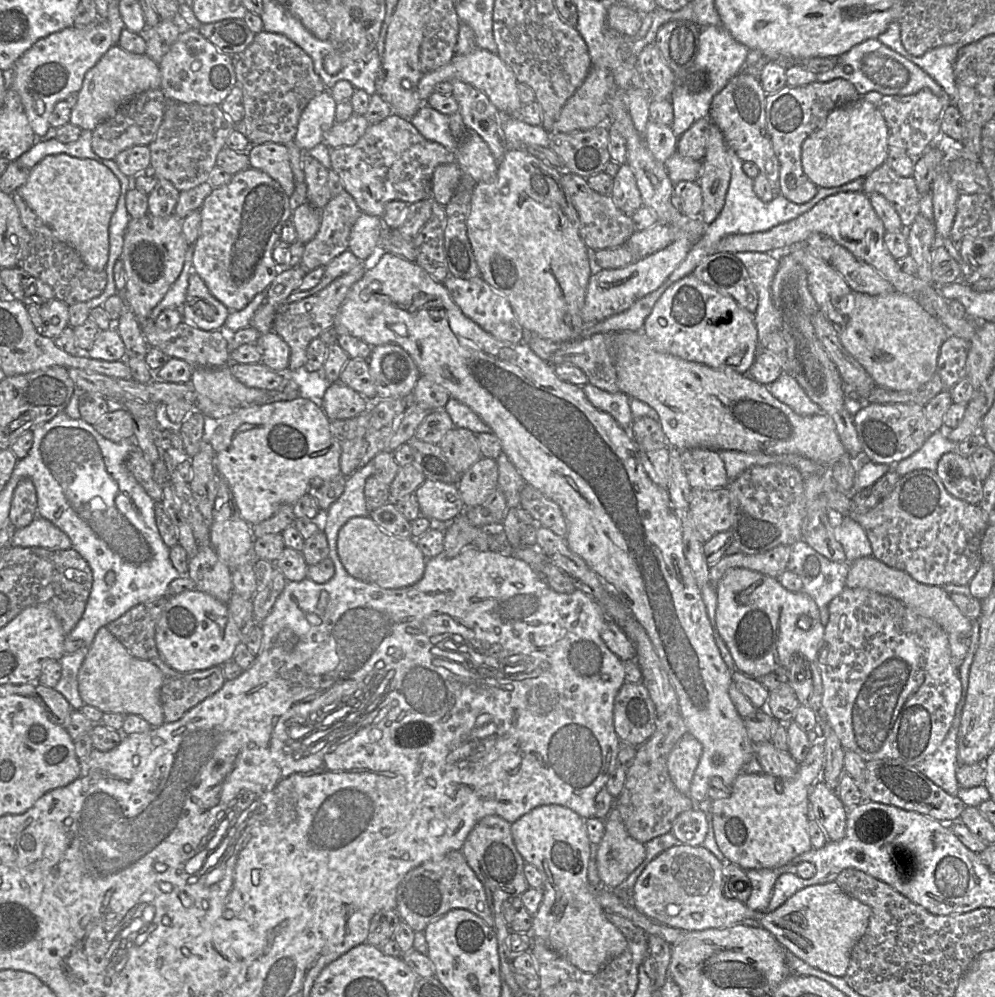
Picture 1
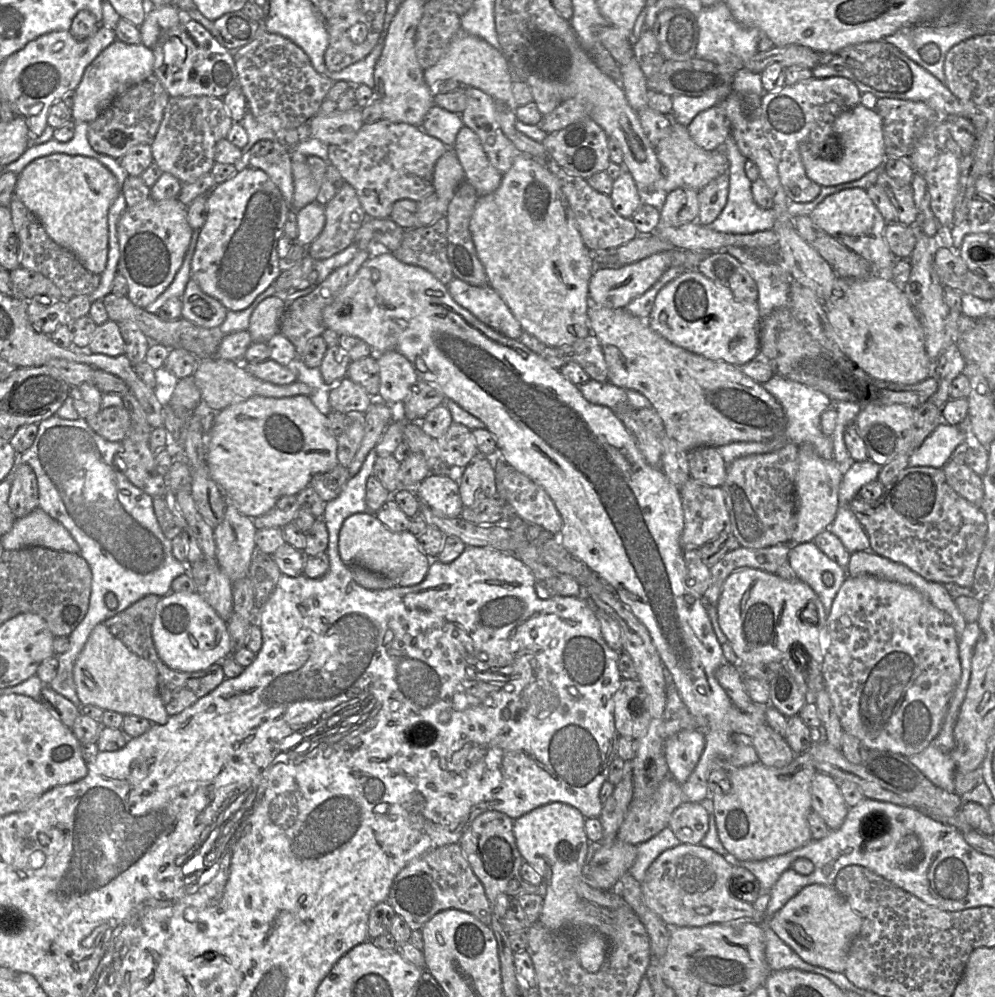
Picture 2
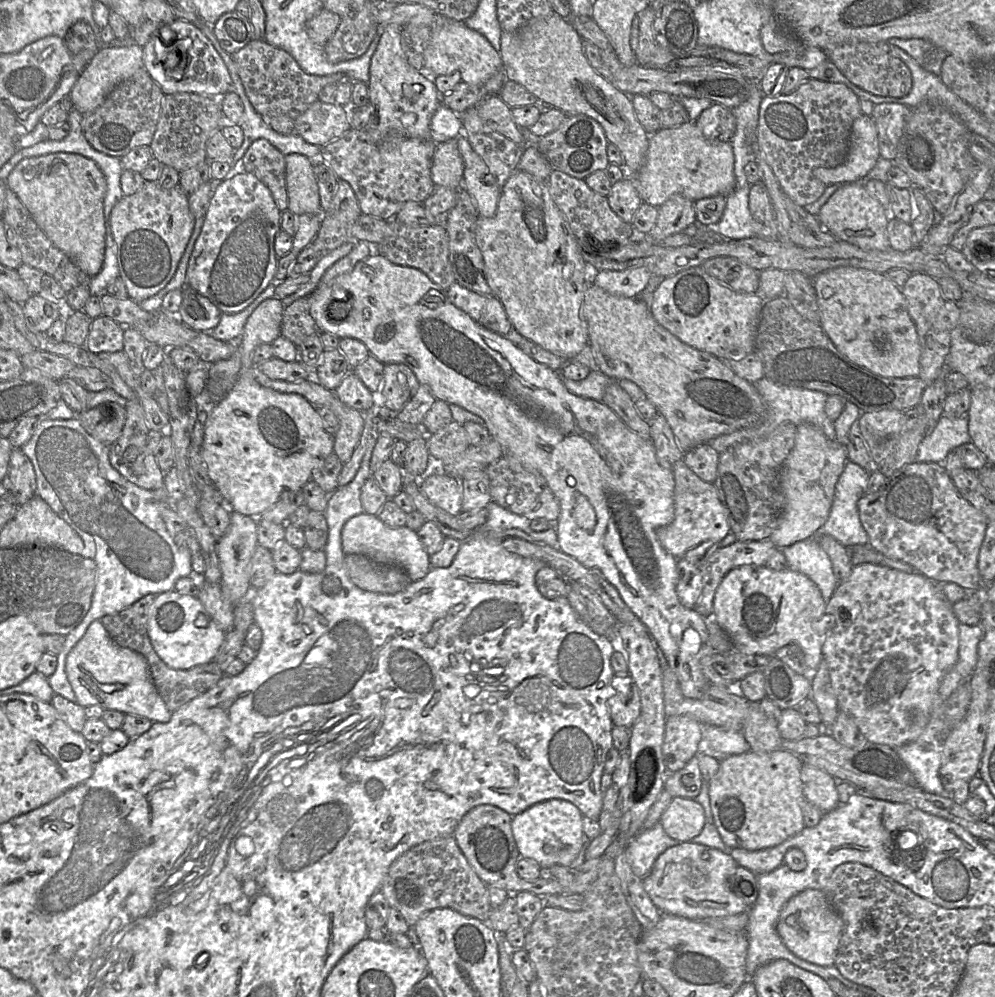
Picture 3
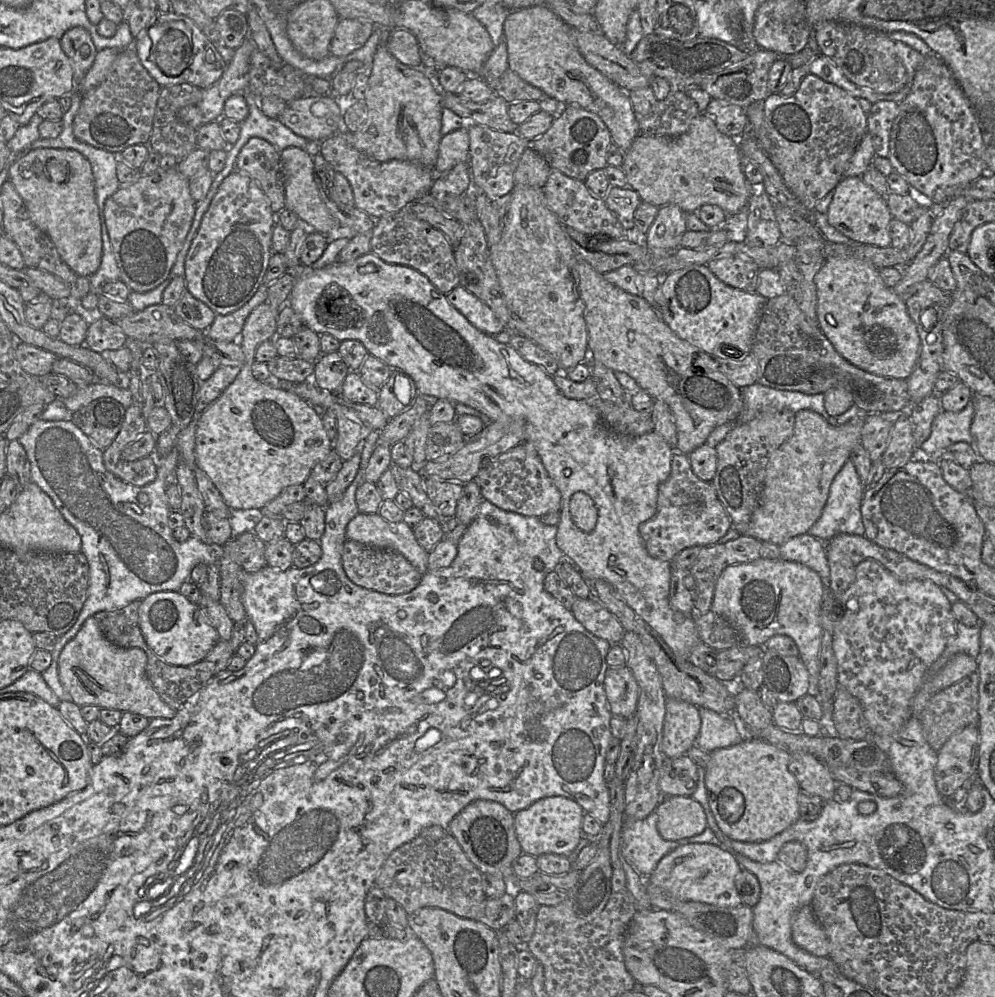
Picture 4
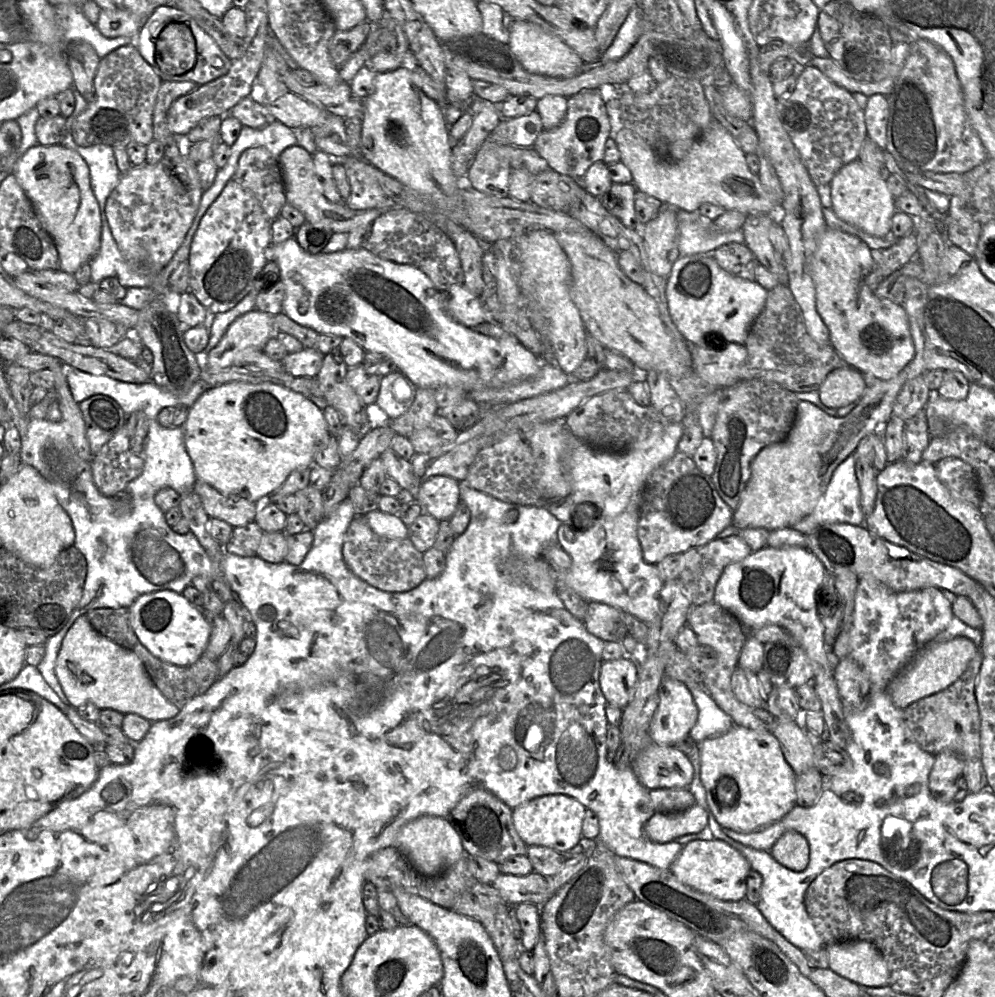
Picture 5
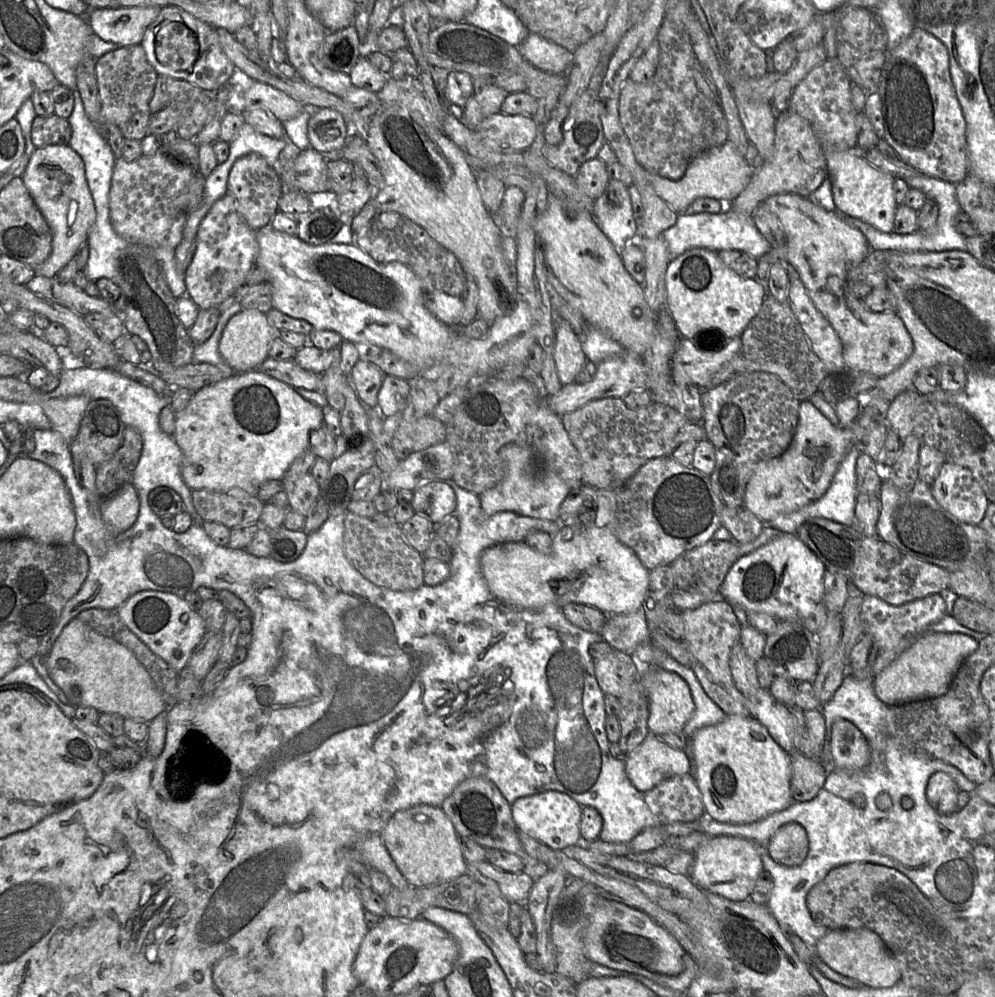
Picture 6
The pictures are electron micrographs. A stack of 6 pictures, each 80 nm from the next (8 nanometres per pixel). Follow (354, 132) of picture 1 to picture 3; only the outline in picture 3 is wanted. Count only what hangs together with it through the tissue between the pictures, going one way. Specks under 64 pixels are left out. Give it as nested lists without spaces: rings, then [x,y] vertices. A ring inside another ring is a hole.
[[[318,99],[294,120],[295,133],[308,143],[322,147],[351,129],[348,108]]]

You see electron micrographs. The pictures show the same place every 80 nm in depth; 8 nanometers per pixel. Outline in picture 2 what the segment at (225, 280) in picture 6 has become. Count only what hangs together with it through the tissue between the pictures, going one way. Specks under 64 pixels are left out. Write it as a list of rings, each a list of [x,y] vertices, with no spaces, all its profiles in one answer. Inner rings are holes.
[[[246,167],[230,179],[215,184],[207,195],[207,218],[202,226],[191,260],[191,278],[207,295],[217,299],[228,311],[248,308],[258,295],[273,285],[280,275],[278,240],[292,209],[279,188],[260,169]]]

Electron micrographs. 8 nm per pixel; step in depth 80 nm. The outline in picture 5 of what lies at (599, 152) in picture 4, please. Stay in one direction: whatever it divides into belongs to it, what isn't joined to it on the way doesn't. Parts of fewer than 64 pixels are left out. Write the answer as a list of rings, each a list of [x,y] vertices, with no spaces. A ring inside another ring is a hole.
[[[584,89],[569,97],[563,121],[553,129],[542,131],[533,148],[552,170],[582,179],[592,164],[603,161],[605,144],[610,137],[610,120],[600,90]]]

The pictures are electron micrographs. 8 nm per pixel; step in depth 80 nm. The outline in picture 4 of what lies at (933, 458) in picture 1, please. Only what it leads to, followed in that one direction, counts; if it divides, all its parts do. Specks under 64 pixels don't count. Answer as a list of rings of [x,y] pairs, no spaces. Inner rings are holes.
[[[971,401],[957,412],[941,409],[934,418],[929,437],[920,449],[927,456],[935,456],[941,450],[957,442],[973,444],[970,428],[974,417],[974,406]]]

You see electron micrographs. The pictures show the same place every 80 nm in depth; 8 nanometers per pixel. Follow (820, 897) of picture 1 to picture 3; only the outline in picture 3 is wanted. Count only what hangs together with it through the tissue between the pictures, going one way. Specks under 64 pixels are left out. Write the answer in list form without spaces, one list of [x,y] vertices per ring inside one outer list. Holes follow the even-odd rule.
[[[806,889],[793,896],[780,913],[777,931],[788,949],[799,958],[820,966],[833,966],[844,929],[839,914],[830,904],[825,892]]]

